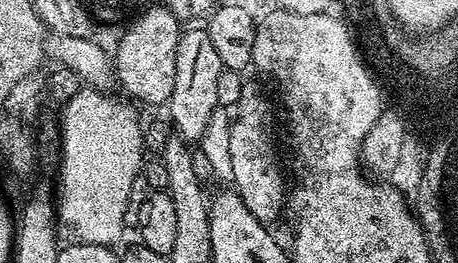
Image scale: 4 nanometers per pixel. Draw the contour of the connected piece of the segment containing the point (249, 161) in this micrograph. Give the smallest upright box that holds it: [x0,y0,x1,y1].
[231,82,287,225]

